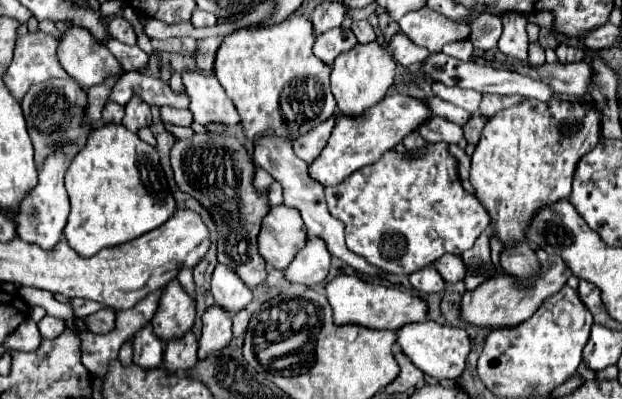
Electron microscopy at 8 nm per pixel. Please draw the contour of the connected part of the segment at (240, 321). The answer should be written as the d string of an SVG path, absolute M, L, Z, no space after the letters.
M239 311L237 315L233 315L233 337L239 337L249 323L249 313L247 311Z

